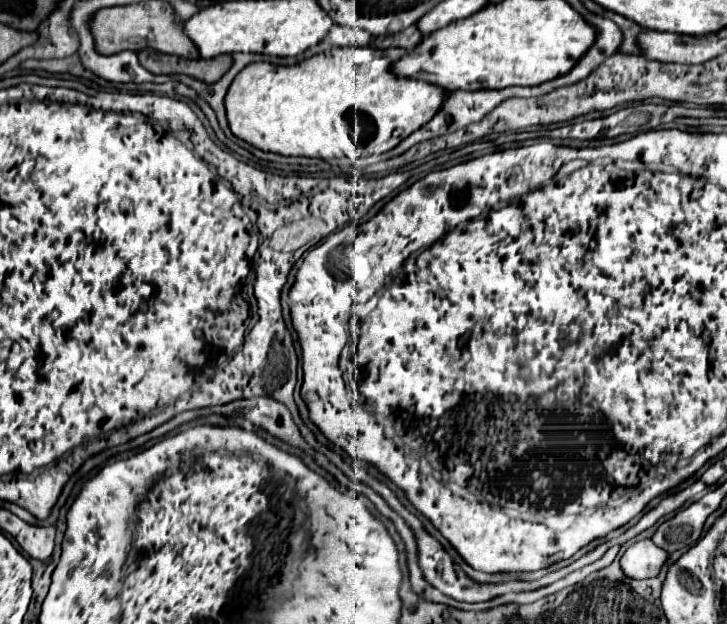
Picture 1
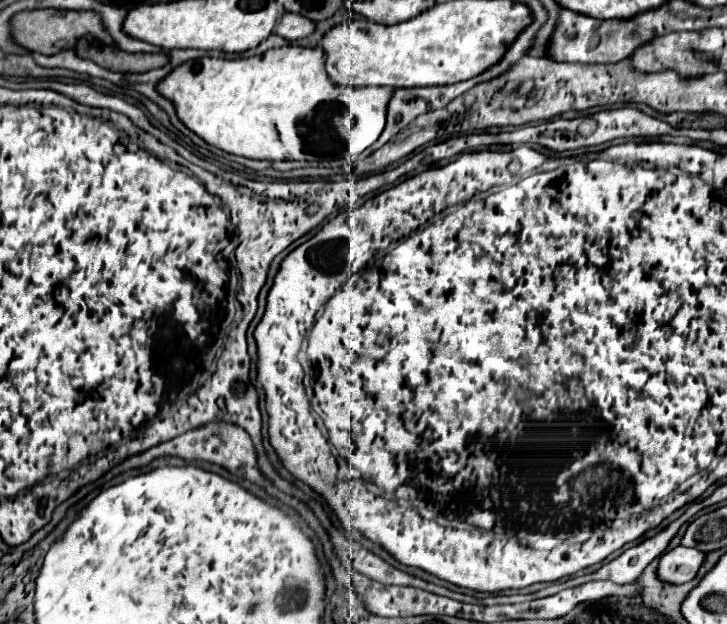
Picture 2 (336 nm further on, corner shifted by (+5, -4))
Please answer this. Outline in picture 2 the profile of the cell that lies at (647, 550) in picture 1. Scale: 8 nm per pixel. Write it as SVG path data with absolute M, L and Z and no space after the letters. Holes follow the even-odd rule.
M680 545L660 557L658 577L668 583L688 583L696 577L704 561L706 561L706 553Z

